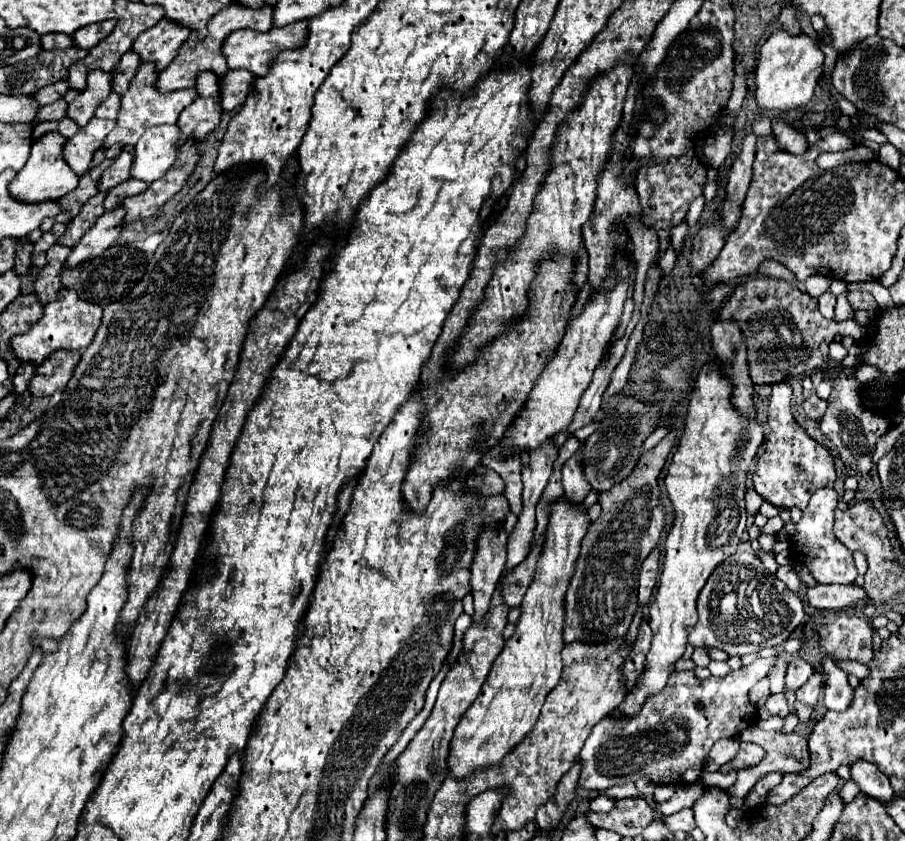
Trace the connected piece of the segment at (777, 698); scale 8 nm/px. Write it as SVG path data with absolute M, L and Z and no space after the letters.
M778 693L778 695L770 695L770 697L766 699L764 707L766 707L766 711L768 711L770 715L780 715L780 717L786 717L786 715L788 715L786 697L784 697L782 693Z

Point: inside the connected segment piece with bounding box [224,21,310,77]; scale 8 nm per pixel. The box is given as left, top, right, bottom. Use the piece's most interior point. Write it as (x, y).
(245, 49)

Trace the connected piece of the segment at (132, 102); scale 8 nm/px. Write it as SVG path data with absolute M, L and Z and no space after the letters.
M144 63L138 69L134 79L130 81L130 89L122 95L122 107L120 107L120 113L118 113L116 129L106 137L104 147L110 147L114 143L134 145L148 127L164 125L164 123L176 123L180 111L198 97L196 89L180 89L180 91L172 91L172 93L160 93L158 87L156 87L156 79L158 79L156 63Z

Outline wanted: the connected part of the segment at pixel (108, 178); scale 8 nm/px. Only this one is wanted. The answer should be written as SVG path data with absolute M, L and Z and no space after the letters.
M124 151L124 155L120 159L116 159L116 163L104 171L104 175L100 179L100 191L108 191L108 189L128 181L132 177L130 165L132 165L132 157L128 159L128 153Z

